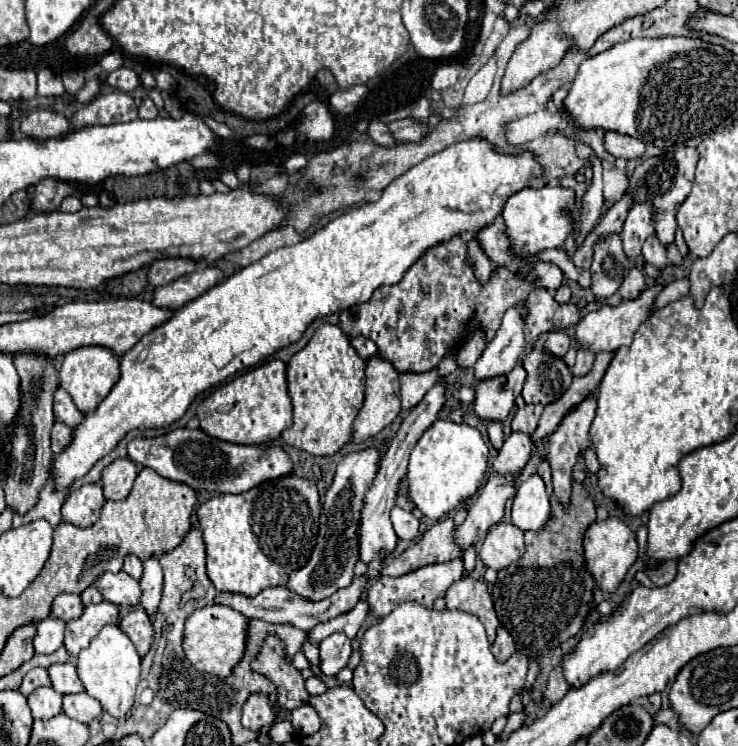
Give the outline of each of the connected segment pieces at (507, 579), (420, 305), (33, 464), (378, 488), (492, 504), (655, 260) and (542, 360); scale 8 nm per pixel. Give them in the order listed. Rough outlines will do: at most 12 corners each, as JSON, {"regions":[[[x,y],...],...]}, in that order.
{"regions":[[[595,504],[551,518],[499,572],[491,598],[527,658],[577,636],[595,580],[583,558]],[[457,236],[343,310],[401,372],[491,342],[527,302],[527,348],[603,308],[559,304],[497,266],[483,288]],[[21,354],[21,410],[5,500],[25,514],[51,476],[47,356]],[[437,384],[403,420],[381,458],[357,526],[359,562],[395,550],[389,512],[421,434],[449,386]],[[489,476],[455,530],[461,552],[501,522],[519,476]],[[655,236],[643,244],[643,260],[663,270],[667,248]],[[541,348],[525,356],[523,400],[547,406],[573,380],[561,358]]]}

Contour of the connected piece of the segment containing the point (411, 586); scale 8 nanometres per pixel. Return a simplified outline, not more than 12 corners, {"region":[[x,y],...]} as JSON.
{"region":[[463,556],[367,588],[369,612],[387,616],[403,602],[433,608],[463,576]]}

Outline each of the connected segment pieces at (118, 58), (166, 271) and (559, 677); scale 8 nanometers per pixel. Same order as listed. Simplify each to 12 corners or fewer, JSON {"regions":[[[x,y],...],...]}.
{"regions":[[[110,51],[99,62],[104,73],[110,74],[124,64],[118,51]],[[163,258],[149,266],[153,288],[193,272],[197,262]],[[555,666],[547,680],[545,698],[557,704],[571,684],[561,666]]]}

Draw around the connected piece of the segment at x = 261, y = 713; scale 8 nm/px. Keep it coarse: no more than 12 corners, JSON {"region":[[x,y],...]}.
{"region":[[253,694],[243,706],[243,726],[267,730],[277,708],[265,694]]}

